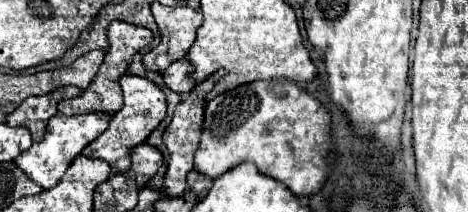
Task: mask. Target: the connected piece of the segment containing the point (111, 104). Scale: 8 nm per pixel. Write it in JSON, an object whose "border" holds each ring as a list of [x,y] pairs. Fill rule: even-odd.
{"border":[[[114,20],[114,22],[108,24],[106,36],[108,36],[108,50],[106,50],[104,62],[100,64],[96,76],[92,78],[92,84],[86,90],[82,90],[80,96],[76,96],[72,100],[62,100],[60,108],[58,108],[60,114],[66,114],[66,116],[82,114],[82,112],[108,112],[108,114],[114,114],[122,106],[122,92],[120,92],[118,78],[122,74],[126,74],[130,58],[152,40],[152,32],[148,28],[140,28],[140,26],[134,26],[134,24],[128,24],[128,22]]]}

